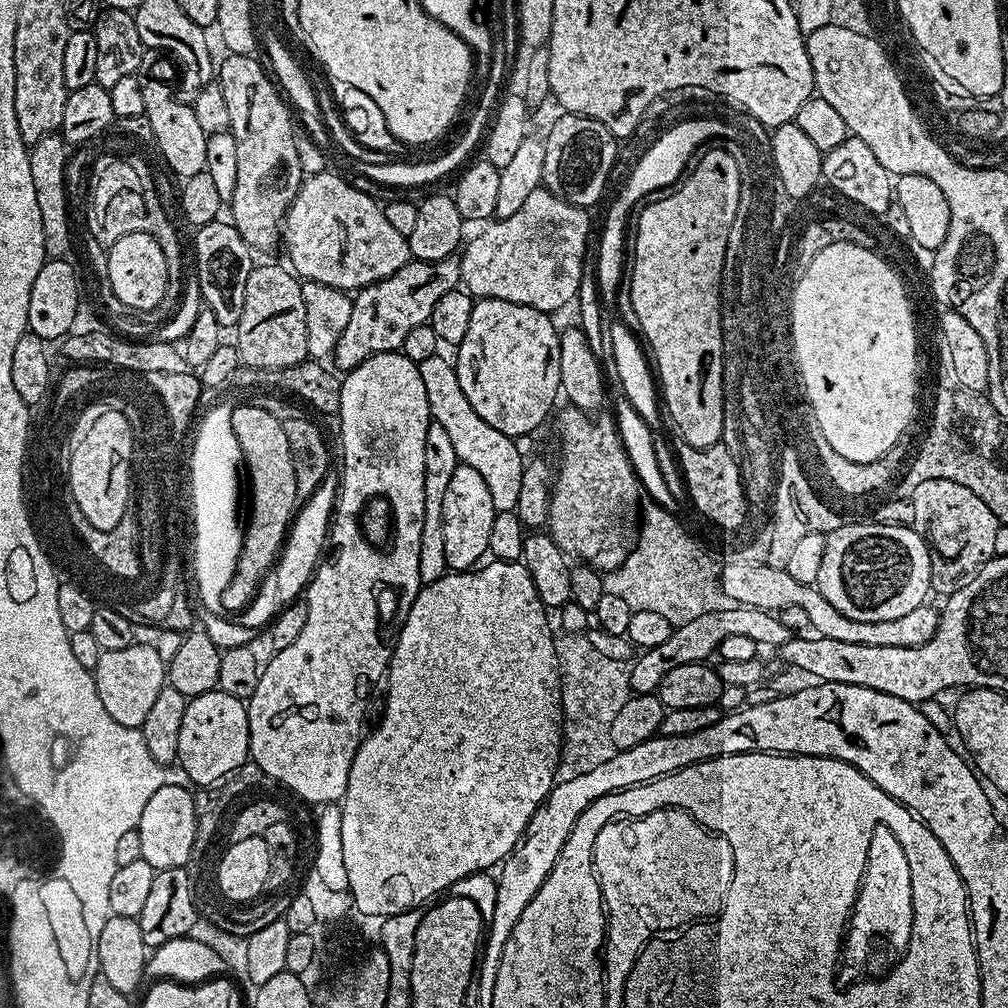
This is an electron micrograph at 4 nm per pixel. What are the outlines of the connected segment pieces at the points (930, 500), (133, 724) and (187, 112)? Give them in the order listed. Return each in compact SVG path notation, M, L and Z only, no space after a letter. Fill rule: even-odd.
M946 478L927 480L914 490L911 501L914 506L911 527L922 537L932 554L931 591L935 595L937 592L940 598L953 596L996 555L994 538L1002 525L974 490L966 490L966 486Z
M133 642L122 650L101 652L98 666L94 669L96 682L96 699L99 707L114 722L127 728L140 728L146 714L150 714L150 706L154 706L154 698L166 686L166 661L158 658L158 650L151 643Z
M147 80L142 83L142 102L144 115L150 120L153 131L154 147L160 151L168 168L179 178L187 178L204 171L206 166L206 142L209 133L202 130L198 117L194 115L191 103L180 99L179 95L168 84L160 80Z

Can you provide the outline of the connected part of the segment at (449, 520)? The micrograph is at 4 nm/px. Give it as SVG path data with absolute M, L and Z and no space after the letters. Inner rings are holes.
M457 464L454 474L442 497L442 539L446 546L446 562L453 572L475 569L485 559L490 542L490 529L496 517L494 502L490 502L490 490L478 470L465 464Z

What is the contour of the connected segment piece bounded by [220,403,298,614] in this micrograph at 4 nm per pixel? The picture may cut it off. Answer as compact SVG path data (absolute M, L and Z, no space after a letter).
M237 403L230 414L230 426L234 430L234 438L238 438L247 491L248 488L252 491L252 513L246 516L238 562L230 582L226 582L226 590L222 590L220 606L225 613L240 614L252 602L260 584L273 570L288 537L289 525L298 511L298 501L292 496L294 462L290 459L284 420L260 404Z

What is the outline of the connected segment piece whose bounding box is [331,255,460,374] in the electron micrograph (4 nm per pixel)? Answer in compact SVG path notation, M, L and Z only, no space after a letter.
M455 255L441 260L412 260L402 266L402 270L390 274L390 278L382 278L359 289L352 301L350 322L346 330L342 330L342 338L338 338L338 346L332 351L335 367L347 374L374 354L403 349L406 334L410 334L414 326L429 323L434 306L438 306L438 298L457 291L459 284L460 258Z

